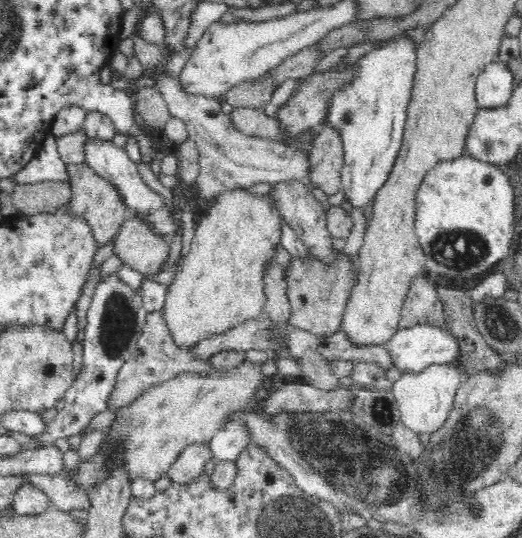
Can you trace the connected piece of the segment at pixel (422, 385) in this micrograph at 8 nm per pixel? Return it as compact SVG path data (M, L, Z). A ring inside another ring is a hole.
M456 362L430 364L422 372L402 373L402 376L392 384L389 390L396 400L401 423L417 435L434 433L446 422L453 405L454 394L458 388L461 388L464 379L463 370Z

